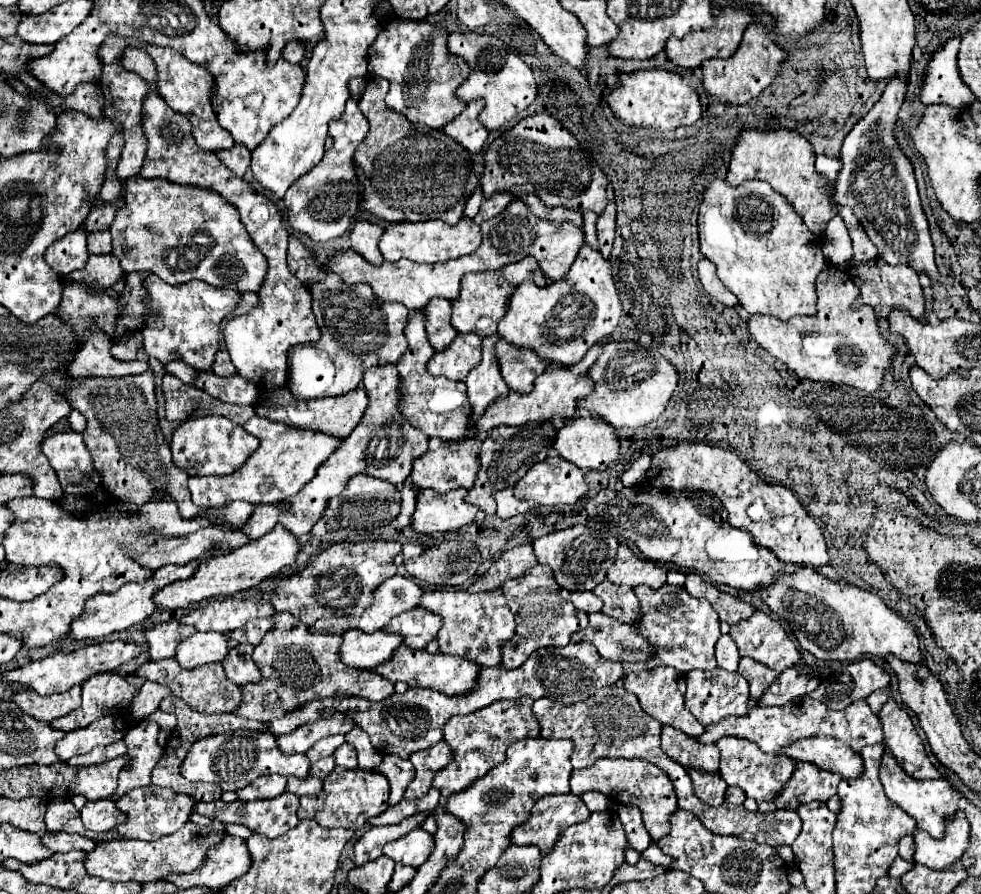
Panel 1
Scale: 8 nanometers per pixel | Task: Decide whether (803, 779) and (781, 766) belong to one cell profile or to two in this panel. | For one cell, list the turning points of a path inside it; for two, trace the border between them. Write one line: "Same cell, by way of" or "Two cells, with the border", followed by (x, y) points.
Two cells, with the border (774, 803), (779, 792), (785, 788), (788, 781), (793, 777), (794, 771), (797, 769), (797, 762)

